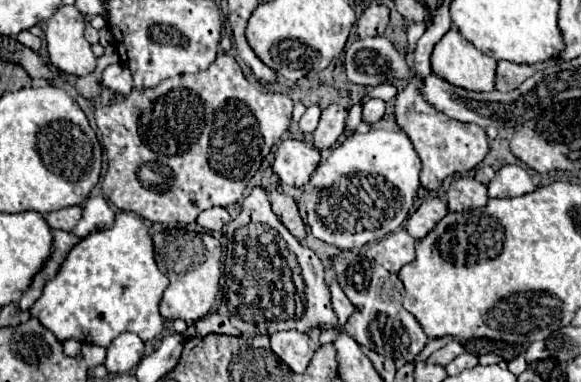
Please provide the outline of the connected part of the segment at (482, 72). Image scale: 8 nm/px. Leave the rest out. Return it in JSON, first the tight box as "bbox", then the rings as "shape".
{"bbox":[431,28,497,92],"shape":[[[451,28],[433,48],[431,54],[431,70],[433,74],[437,74],[439,78],[447,80],[453,86],[465,88],[465,90],[475,90],[475,92],[491,92],[495,88],[495,68],[497,68],[497,60],[493,60],[491,56],[483,54],[481,50],[473,48],[473,44],[469,44],[459,32],[457,28]]]}

